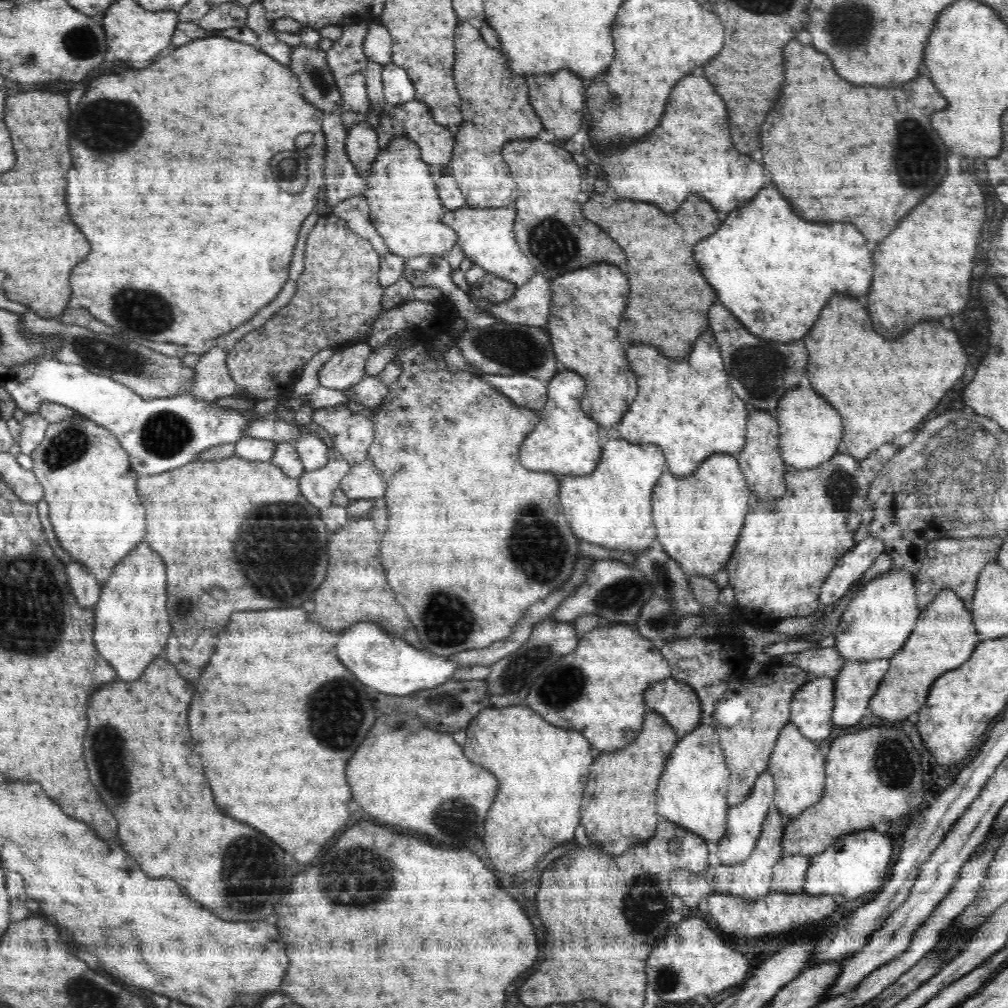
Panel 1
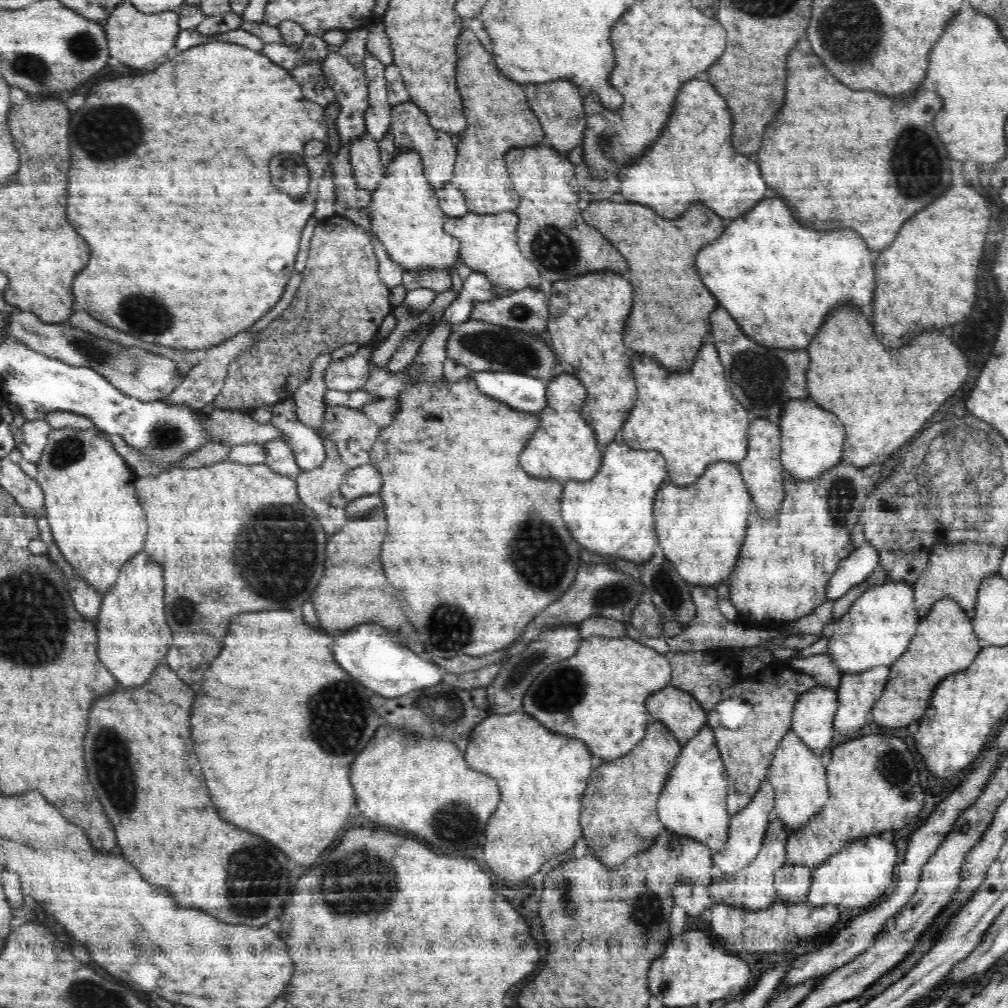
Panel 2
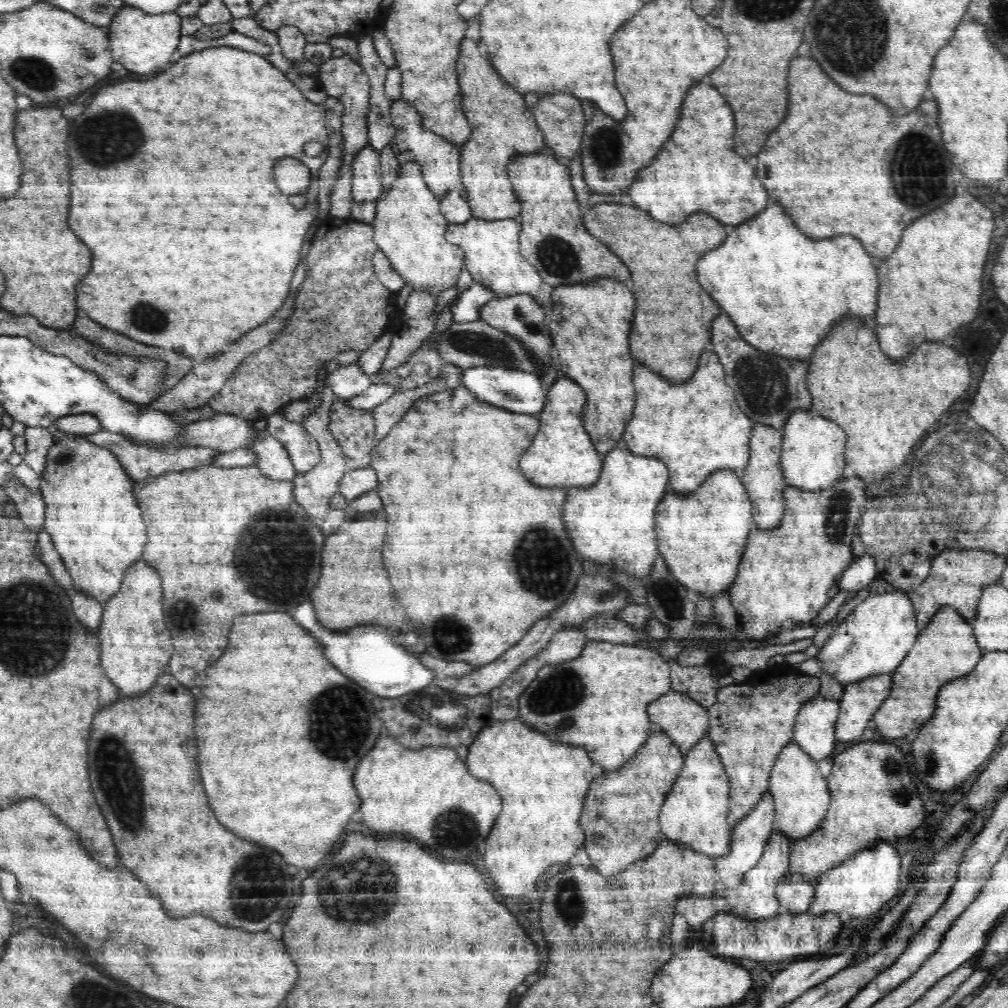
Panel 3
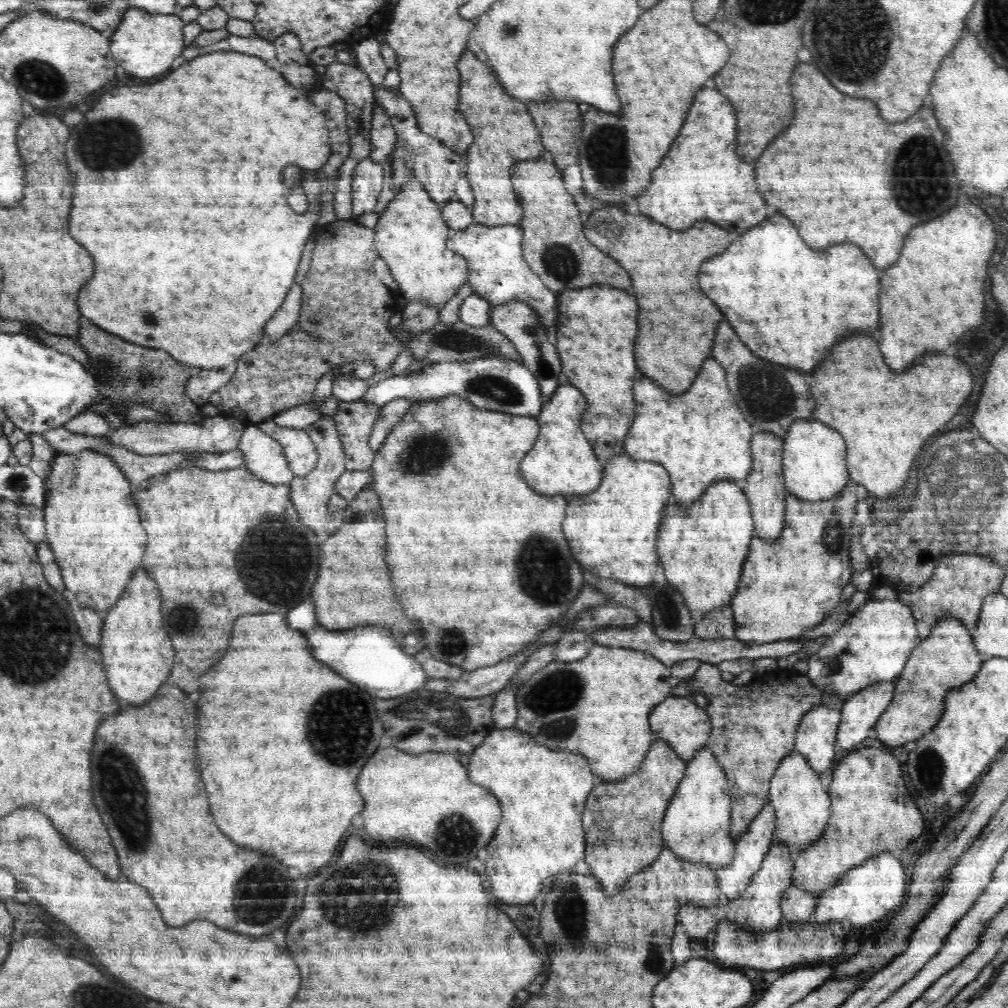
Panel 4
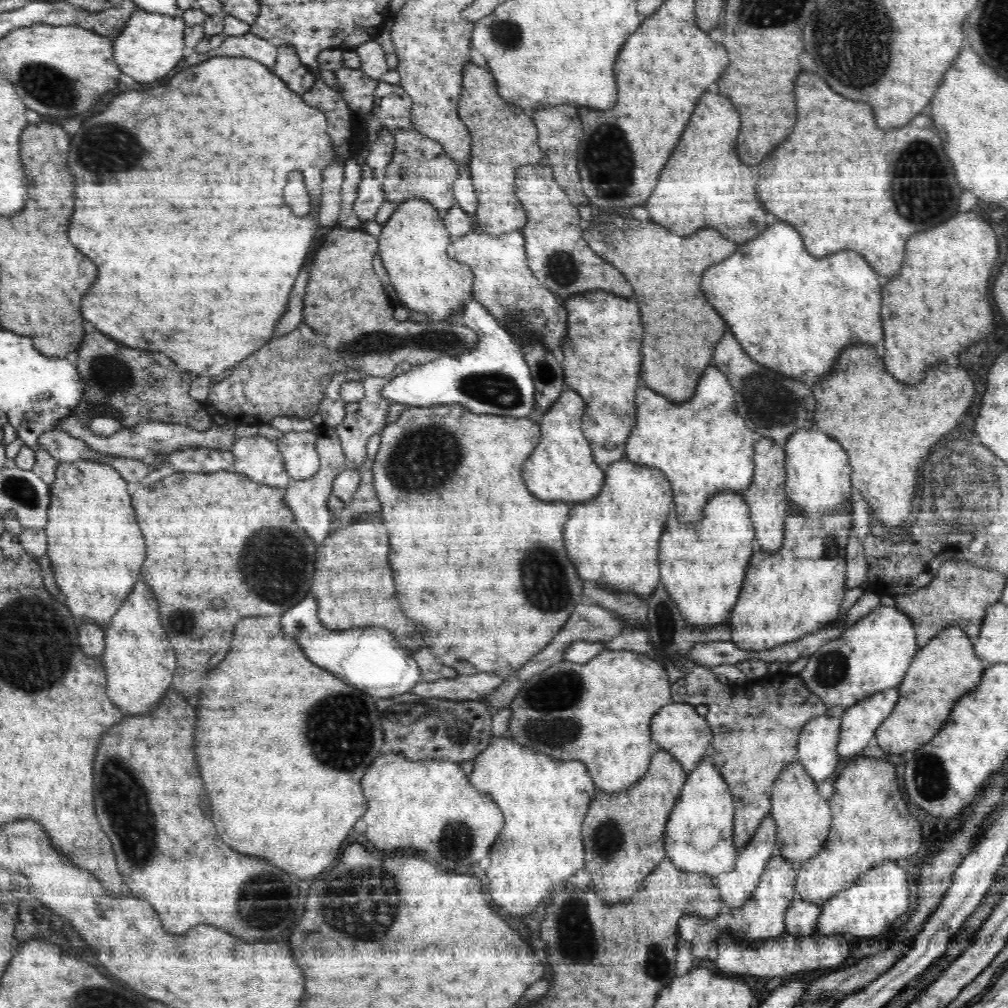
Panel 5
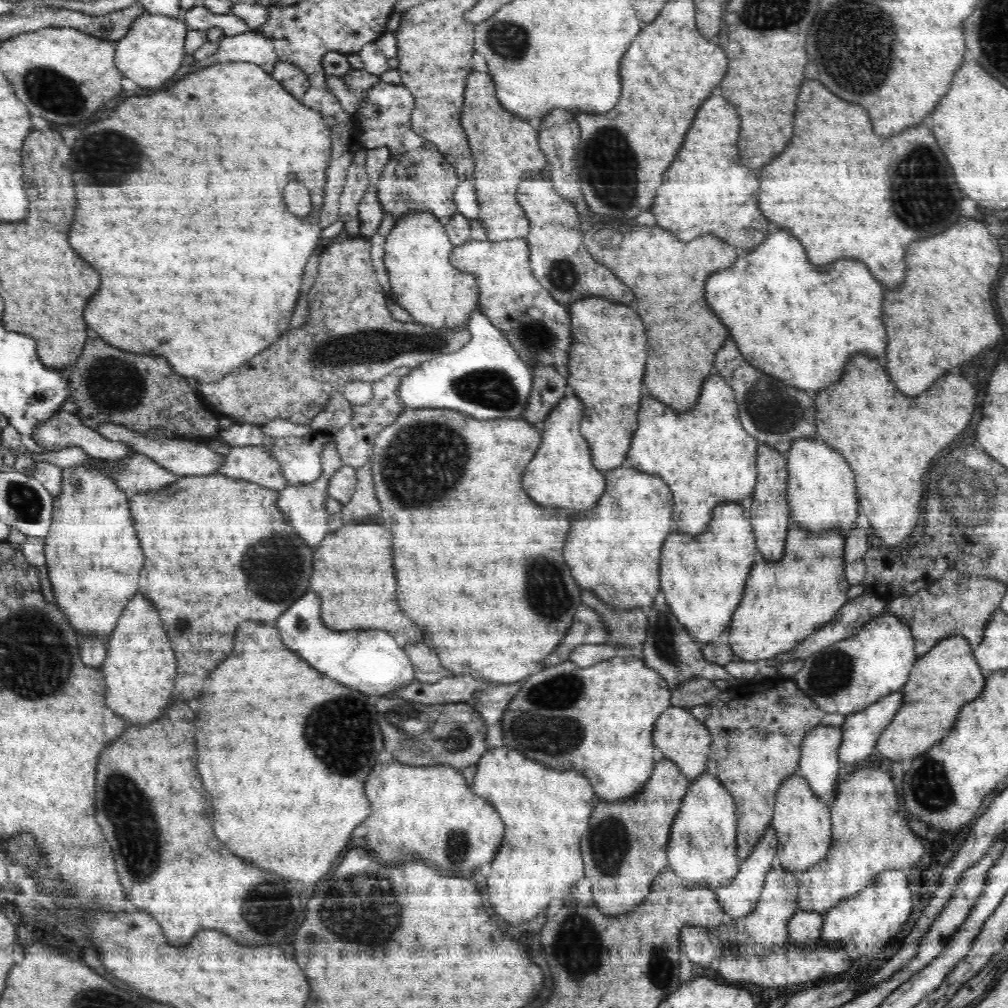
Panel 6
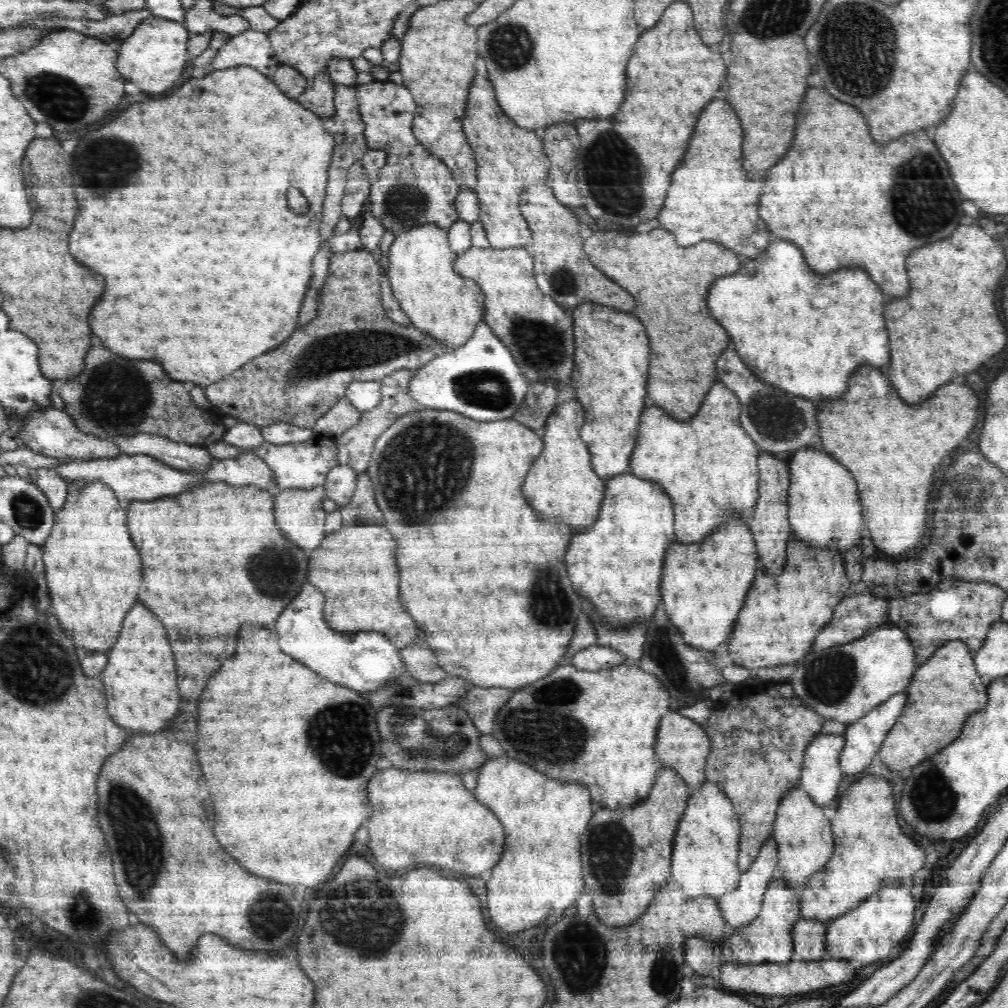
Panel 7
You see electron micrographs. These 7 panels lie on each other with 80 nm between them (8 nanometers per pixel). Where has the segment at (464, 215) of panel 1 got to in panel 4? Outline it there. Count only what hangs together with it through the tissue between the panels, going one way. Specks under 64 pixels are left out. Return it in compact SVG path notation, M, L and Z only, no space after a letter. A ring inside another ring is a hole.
M471 223L464 230L450 230L447 246L450 251L461 255L467 260L468 281L474 293L487 300L492 307L502 306L508 300L525 302L537 314L541 325L554 332L554 320L558 318L558 293L550 290L524 260L522 249L523 230L516 224L504 224L504 226L482 226L481 223Z

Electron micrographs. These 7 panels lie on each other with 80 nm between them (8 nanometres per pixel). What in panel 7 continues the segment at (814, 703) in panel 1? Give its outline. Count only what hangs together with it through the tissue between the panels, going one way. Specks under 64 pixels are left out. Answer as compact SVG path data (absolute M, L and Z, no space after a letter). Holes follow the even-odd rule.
M818 734L807 744L801 770L802 789L822 808L837 800L844 774L839 762L844 736Z

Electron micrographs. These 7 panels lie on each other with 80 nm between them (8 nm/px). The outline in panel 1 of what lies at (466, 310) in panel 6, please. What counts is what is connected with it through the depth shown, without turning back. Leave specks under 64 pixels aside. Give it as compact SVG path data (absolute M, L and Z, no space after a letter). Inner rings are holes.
M406 134L394 135L392 142L382 148L367 170L364 197L376 230L394 255L404 259L422 256L447 257L457 242L453 227L443 222L445 208L438 198L435 176L429 163L421 158L418 144Z

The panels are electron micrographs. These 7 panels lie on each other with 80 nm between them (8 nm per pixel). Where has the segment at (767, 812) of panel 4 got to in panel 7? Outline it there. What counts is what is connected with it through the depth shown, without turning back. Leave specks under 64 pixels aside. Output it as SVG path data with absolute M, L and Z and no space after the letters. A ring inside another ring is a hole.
M770 835L749 870L739 876L737 889L723 894L717 900L728 929L746 926L759 913L763 894L766 894L770 878L777 870L777 862L777 842Z

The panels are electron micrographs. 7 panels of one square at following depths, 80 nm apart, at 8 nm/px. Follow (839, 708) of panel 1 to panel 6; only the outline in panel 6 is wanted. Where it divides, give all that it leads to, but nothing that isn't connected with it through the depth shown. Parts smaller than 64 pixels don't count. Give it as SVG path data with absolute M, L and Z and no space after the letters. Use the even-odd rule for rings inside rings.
M894 691L846 716L842 726L842 742L838 750L839 762L856 766L869 760L870 754L876 751L876 743L883 731L894 720L902 706L903 694Z

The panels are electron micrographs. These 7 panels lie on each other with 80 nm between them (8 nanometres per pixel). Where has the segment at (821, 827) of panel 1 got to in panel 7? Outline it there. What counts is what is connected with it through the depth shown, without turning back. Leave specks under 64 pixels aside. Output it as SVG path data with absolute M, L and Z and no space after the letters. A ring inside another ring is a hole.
M864 776L858 784L849 786L831 820L834 837L834 854L822 871L810 876L799 892L801 918L817 920L825 928L832 919L837 919L852 907L865 900L878 886L890 880L902 878L901 882L910 888L912 877L924 866L924 852L914 844L898 824L896 800L886 780L876 776ZM898 824L898 826L896 826Z

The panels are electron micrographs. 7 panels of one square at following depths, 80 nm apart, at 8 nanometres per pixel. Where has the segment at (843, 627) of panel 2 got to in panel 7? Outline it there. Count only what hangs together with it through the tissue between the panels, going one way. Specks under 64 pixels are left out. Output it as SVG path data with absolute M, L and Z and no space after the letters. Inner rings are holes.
M892 622L882 627L874 628L870 634L865 634L854 642L842 643L833 646L830 650L811 652L798 663L798 668L788 678L798 698L804 699L804 703L812 707L814 711L821 714L825 719L837 720L842 724L850 725L872 707L886 702L893 694L904 693L914 676L915 668L918 666L916 651L913 642L910 642L905 630Z

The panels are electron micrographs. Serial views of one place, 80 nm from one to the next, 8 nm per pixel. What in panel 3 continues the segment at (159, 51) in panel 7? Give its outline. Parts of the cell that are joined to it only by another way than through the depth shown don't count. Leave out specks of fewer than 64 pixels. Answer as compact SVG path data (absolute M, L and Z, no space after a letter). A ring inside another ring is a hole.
M124 5L115 12L108 27L109 50L116 62L128 70L134 70L138 74L156 72L170 60L176 57L177 46L180 44L181 16L175 12L146 14L139 8Z

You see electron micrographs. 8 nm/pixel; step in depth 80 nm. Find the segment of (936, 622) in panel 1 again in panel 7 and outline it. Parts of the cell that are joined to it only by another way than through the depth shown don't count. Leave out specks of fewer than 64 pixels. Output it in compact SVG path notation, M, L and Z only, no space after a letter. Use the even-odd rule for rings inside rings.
M951 639L935 650L935 654L915 668L907 687L906 706L895 726L883 739L878 758L892 771L910 773L924 759L942 750L960 734L967 715L981 709L987 702L987 684L974 665L969 646L961 639Z

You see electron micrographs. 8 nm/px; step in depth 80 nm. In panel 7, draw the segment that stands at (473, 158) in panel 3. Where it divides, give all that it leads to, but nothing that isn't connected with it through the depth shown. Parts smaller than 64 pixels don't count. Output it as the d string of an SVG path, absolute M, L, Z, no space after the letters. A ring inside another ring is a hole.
M476 78L470 88L466 110L463 118L463 132L470 144L477 164L477 197L480 203L479 221L482 222L490 247L512 248L522 246L529 248L531 232L520 210L520 194L528 184L538 184L540 180L546 182L548 168L551 168L549 158L543 150L543 143L534 131L522 128L510 119L498 104L494 88L488 80Z

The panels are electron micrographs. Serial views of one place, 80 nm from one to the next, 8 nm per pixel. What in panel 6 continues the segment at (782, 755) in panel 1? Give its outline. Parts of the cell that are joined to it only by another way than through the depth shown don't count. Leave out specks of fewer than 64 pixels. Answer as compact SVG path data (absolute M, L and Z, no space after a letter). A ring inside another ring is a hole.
M796 772L788 776L776 792L771 826L776 831L778 848L776 865L784 871L802 874L815 863L826 858L831 842L831 812L810 787L807 780Z

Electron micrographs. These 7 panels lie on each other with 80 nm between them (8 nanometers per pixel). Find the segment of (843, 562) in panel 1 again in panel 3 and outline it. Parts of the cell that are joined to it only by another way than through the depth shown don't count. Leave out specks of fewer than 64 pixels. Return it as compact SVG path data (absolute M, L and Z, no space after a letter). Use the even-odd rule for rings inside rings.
M862 554L861 557L850 561L848 568L838 578L838 590L842 594L851 590L859 591L866 589L868 584L877 578L875 560L869 554Z

